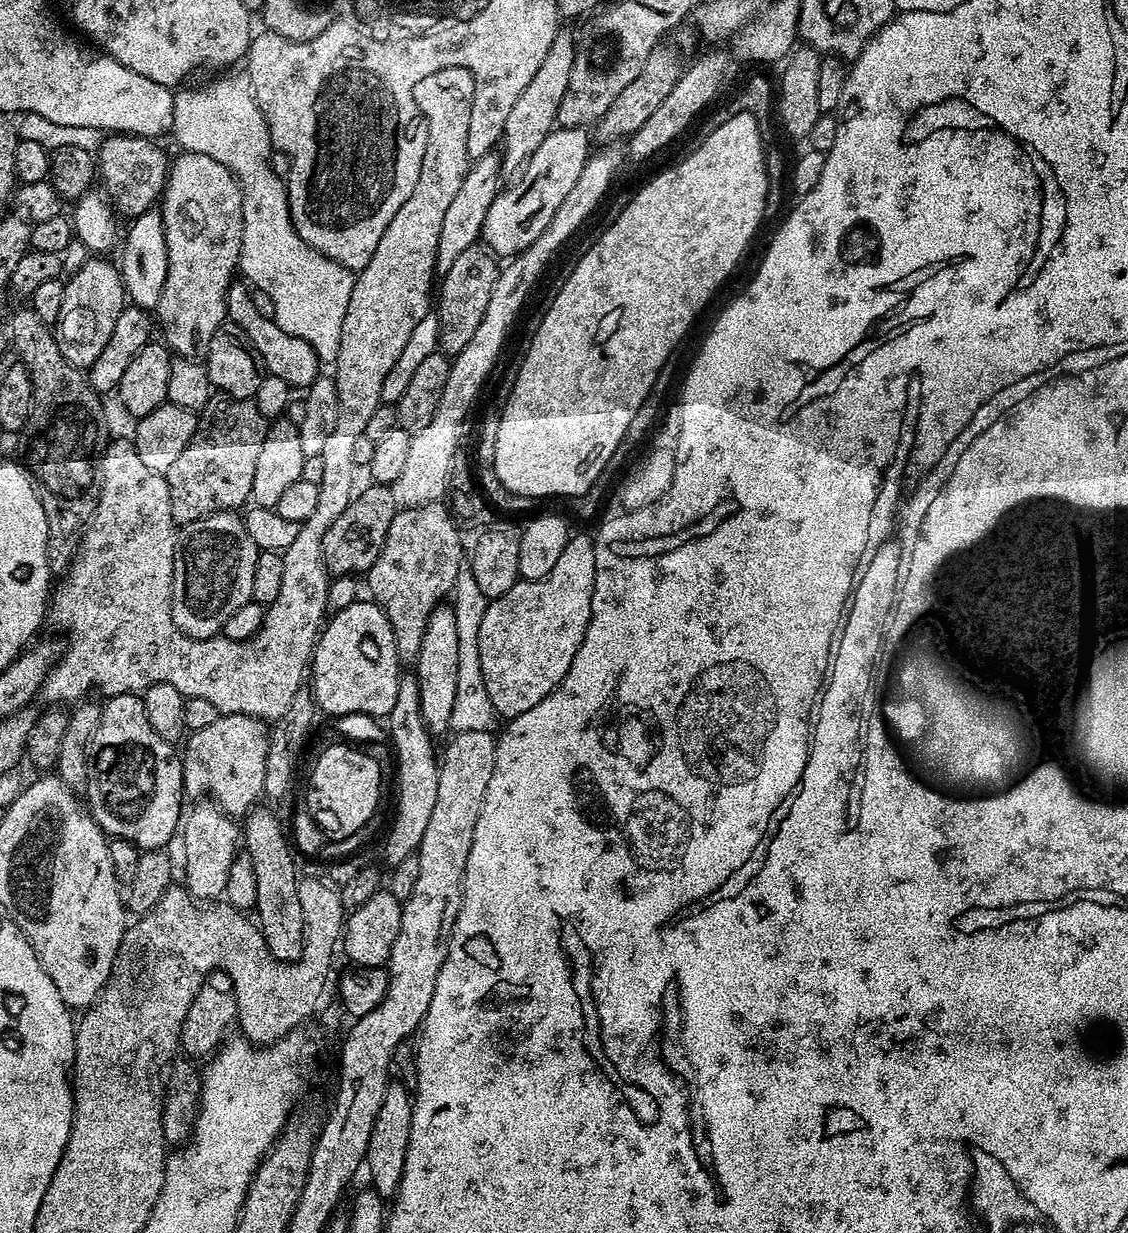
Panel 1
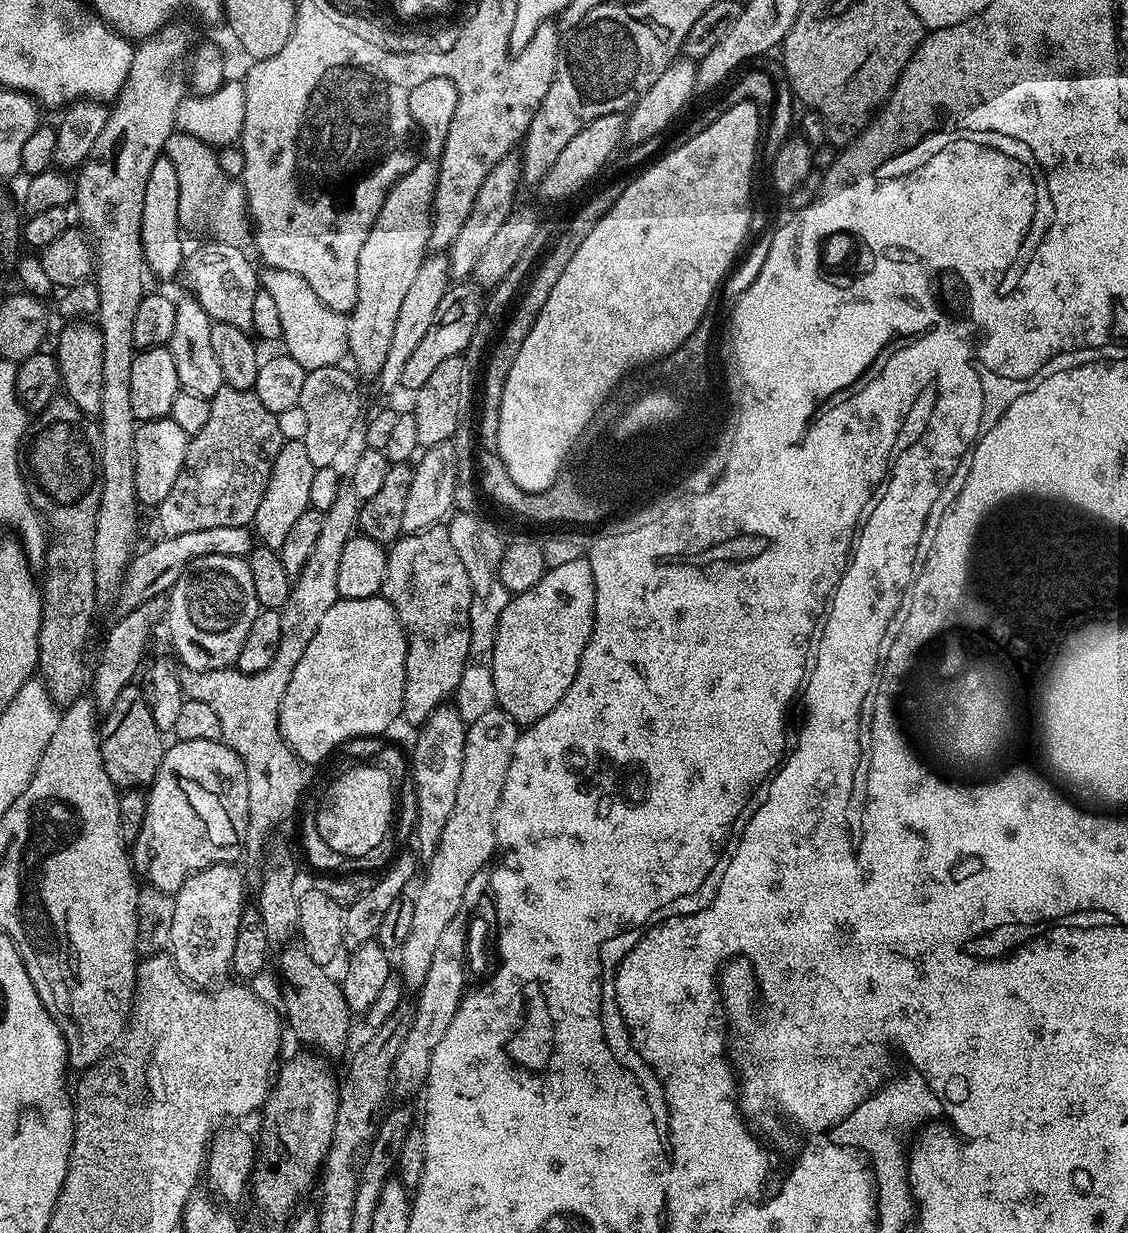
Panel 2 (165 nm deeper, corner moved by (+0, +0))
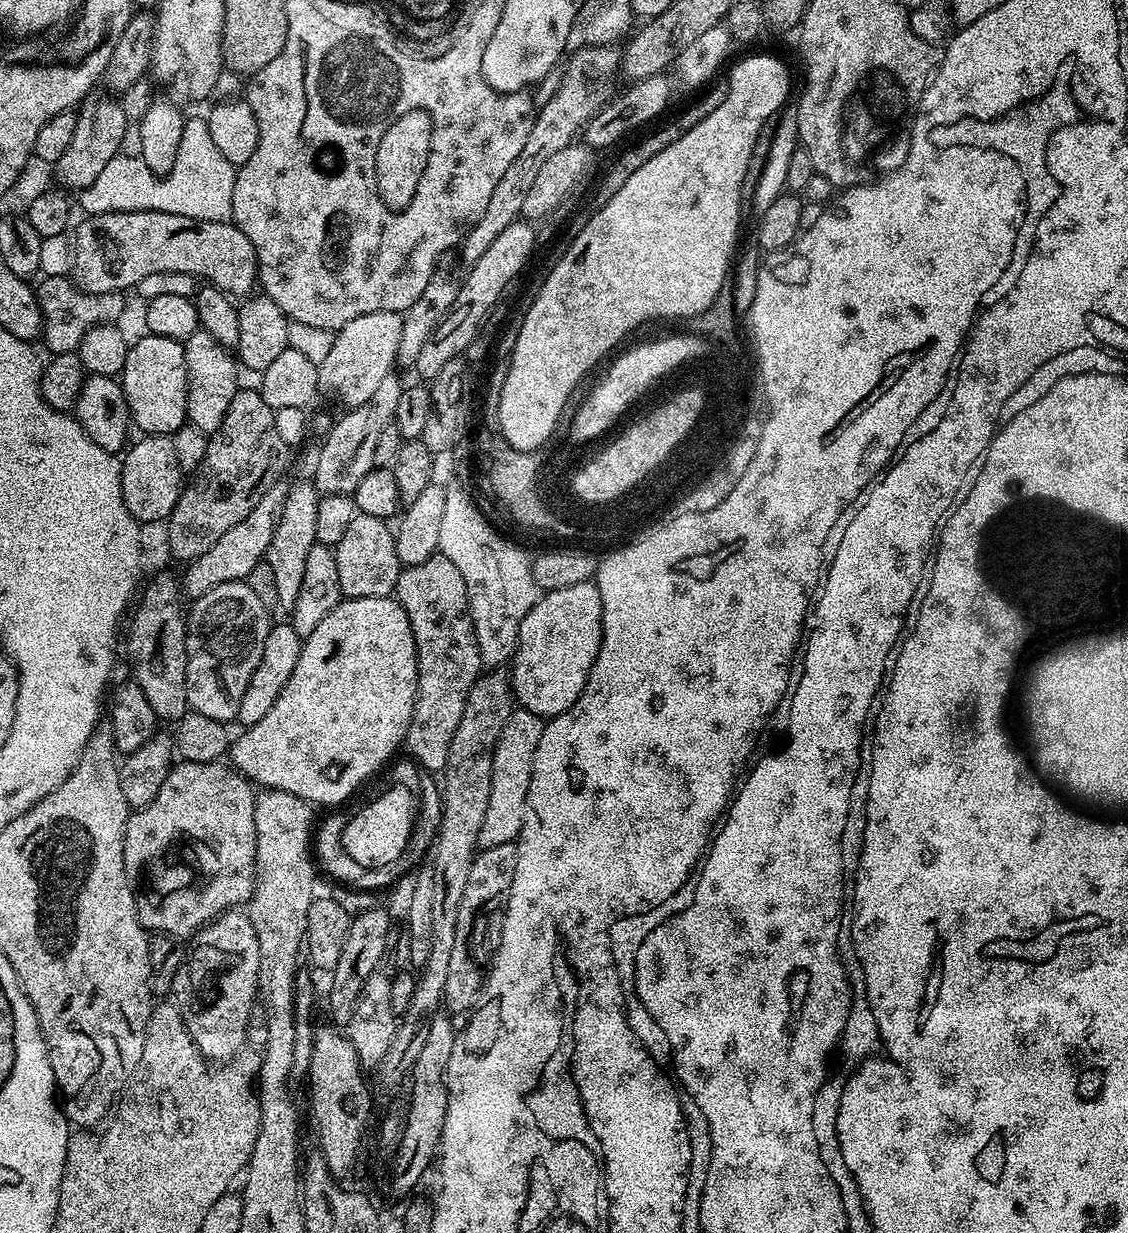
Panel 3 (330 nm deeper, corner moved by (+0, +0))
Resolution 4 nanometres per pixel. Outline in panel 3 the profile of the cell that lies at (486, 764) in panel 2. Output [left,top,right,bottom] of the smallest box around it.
[476,707,544,848]

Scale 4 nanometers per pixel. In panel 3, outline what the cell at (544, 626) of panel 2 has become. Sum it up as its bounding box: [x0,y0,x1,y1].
[510,580,603,718]

